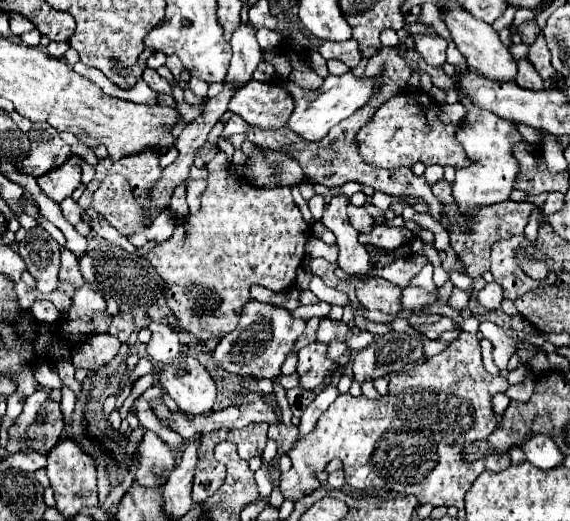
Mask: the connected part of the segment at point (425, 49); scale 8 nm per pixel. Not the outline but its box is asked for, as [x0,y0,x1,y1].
[411,33,447,67]

